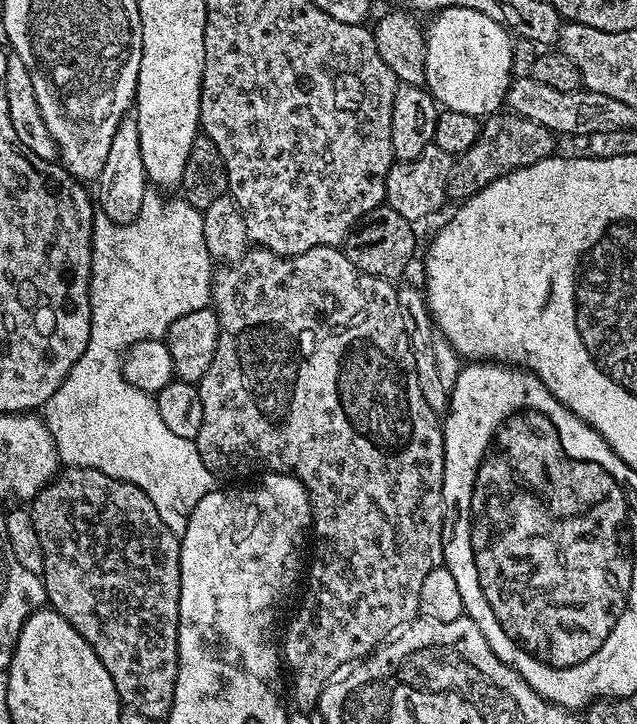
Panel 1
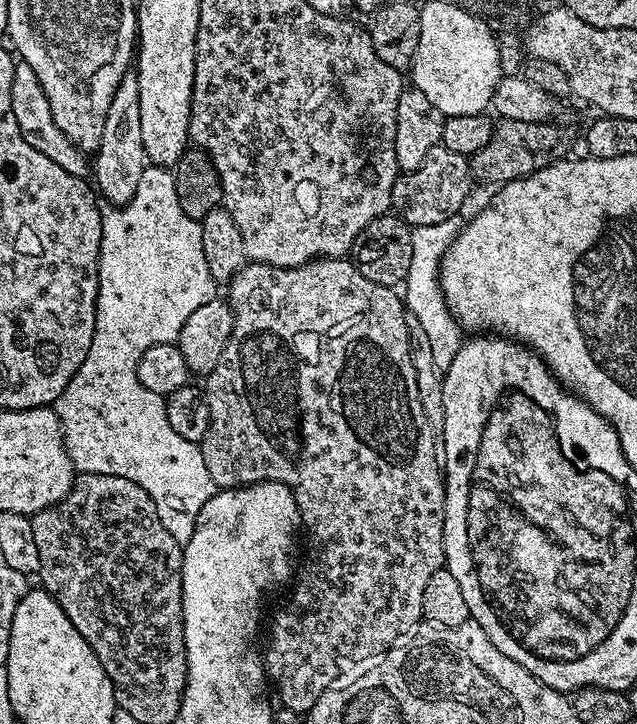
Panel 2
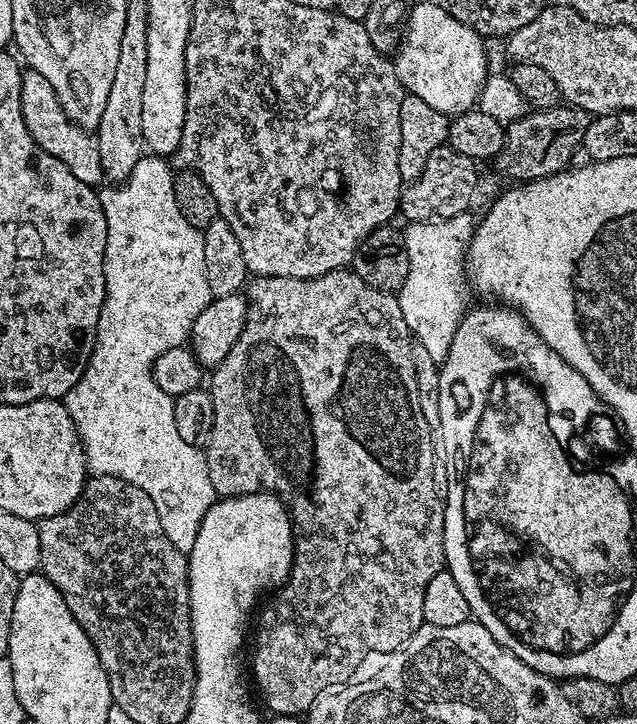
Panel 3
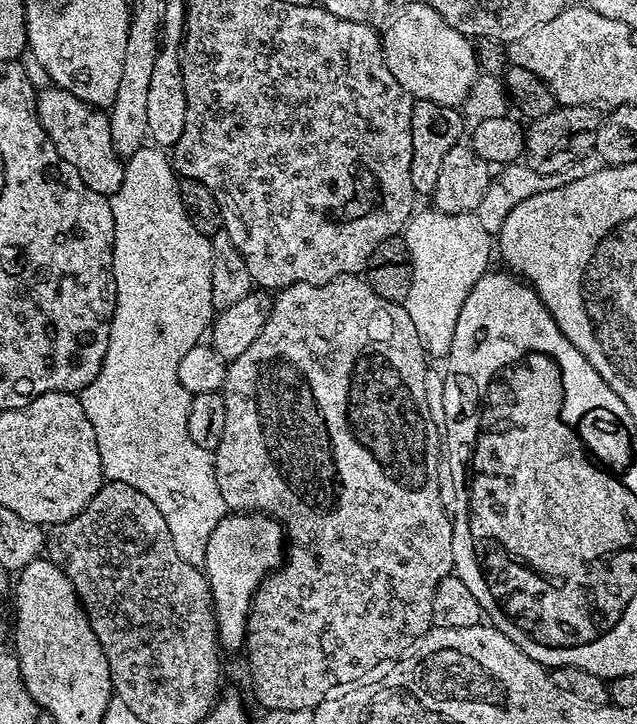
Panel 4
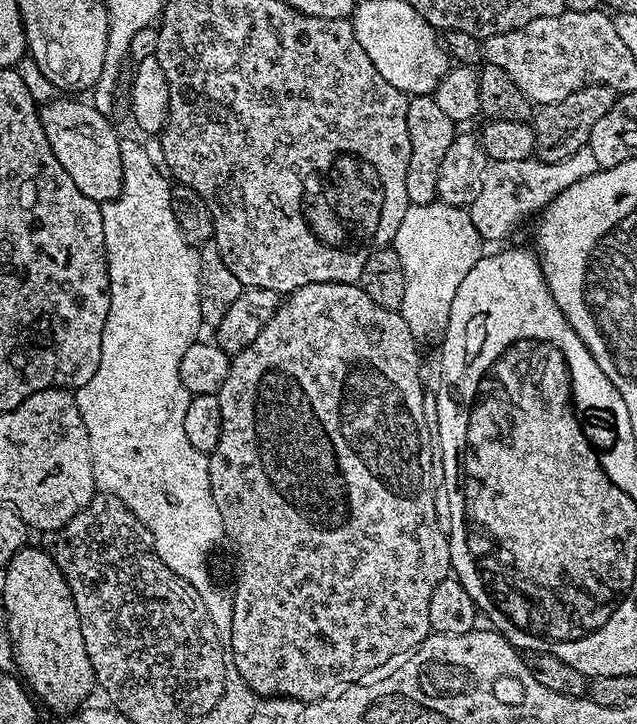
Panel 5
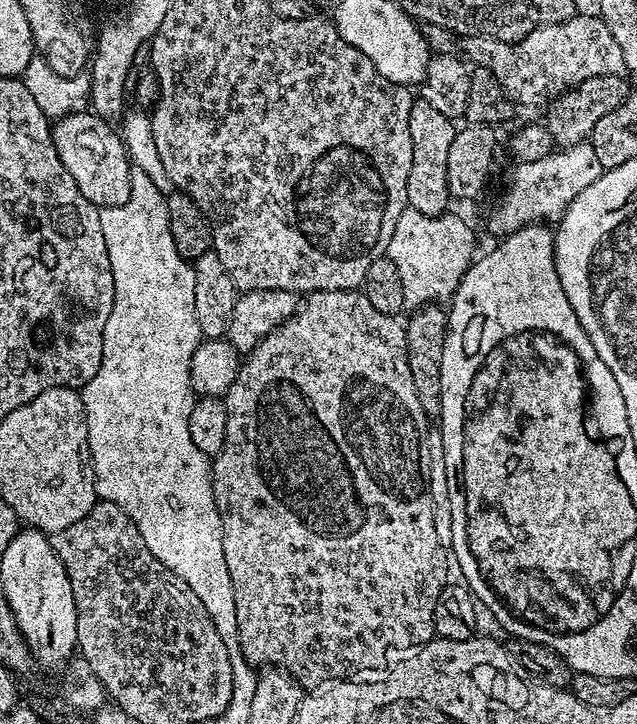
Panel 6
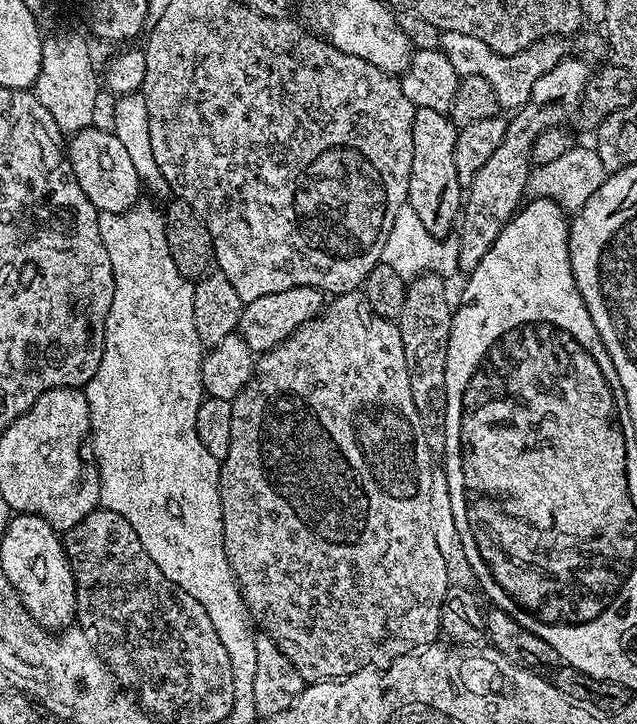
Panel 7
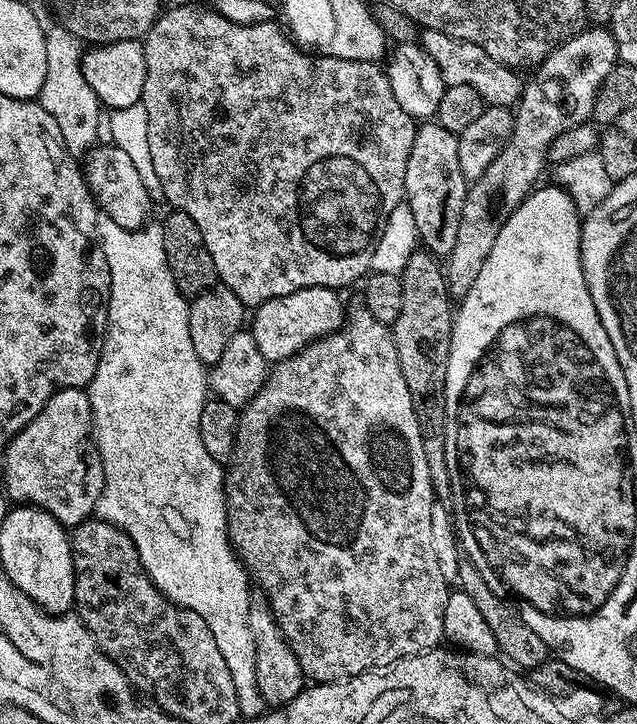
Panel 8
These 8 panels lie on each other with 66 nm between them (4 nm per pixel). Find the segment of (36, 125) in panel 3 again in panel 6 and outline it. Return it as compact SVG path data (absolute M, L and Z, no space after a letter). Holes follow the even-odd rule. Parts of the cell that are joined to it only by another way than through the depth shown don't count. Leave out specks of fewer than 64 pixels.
M91 110L70 113L52 124L52 141L62 158L62 166L70 170L70 178L84 197L97 208L122 206L130 198L130 174L133 165L124 149L121 133L102 121Z

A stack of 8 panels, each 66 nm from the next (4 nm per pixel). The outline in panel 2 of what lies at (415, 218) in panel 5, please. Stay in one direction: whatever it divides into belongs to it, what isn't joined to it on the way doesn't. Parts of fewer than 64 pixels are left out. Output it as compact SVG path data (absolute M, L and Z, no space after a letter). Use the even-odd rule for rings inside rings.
M449 218L430 226L412 228L410 270L402 285L402 299L407 315L416 320L418 326L422 326L430 342L430 354L434 357L434 370L441 374L450 370L450 362L454 362L454 354L458 354L462 343L462 330L450 314L440 289L440 260L452 245L452 239L456 237L461 227L461 221Z

